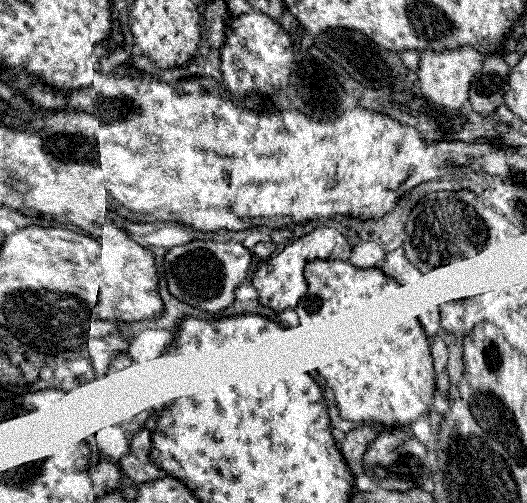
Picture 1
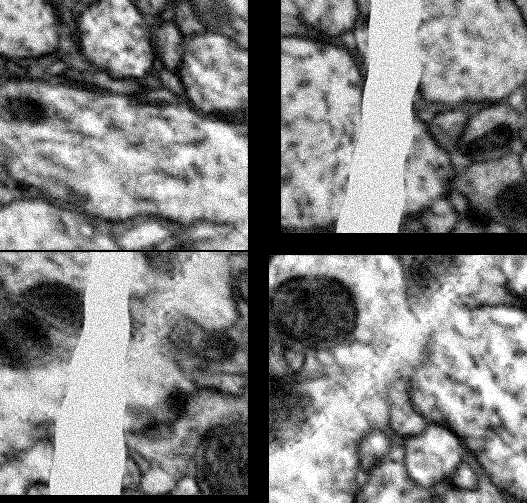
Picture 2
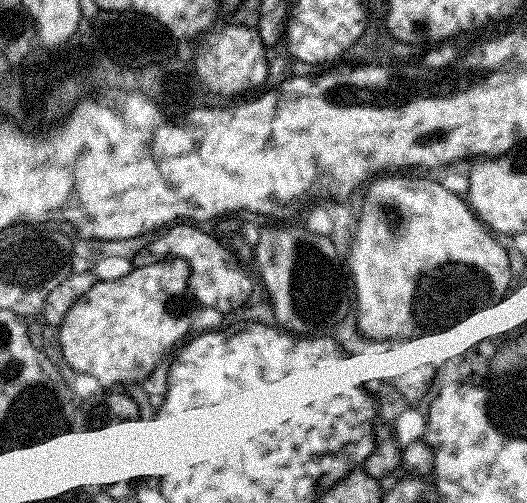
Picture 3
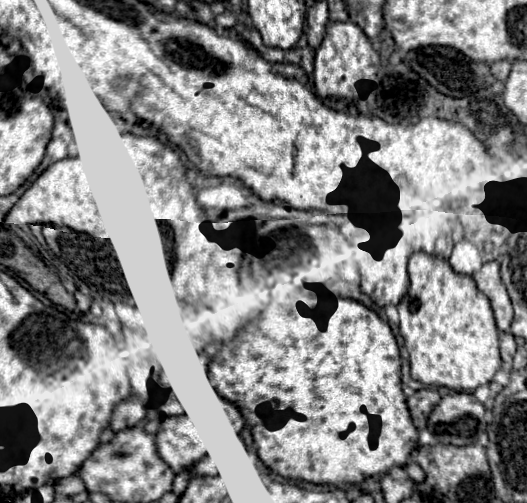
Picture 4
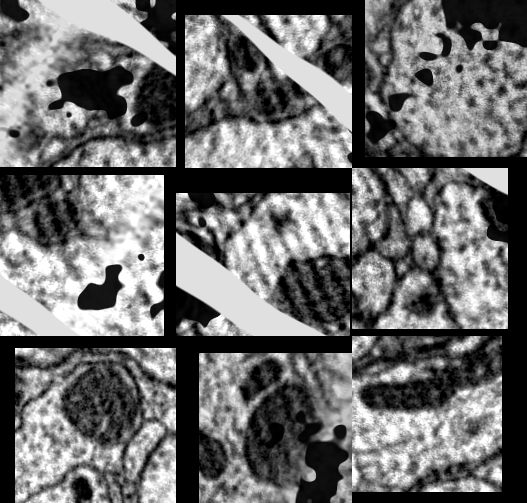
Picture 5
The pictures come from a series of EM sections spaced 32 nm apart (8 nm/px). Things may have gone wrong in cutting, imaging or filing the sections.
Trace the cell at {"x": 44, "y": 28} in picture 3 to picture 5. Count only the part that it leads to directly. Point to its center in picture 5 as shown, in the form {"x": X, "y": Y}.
{"x": 298, "y": 23}

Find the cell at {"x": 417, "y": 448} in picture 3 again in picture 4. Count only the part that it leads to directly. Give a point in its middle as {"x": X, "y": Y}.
{"x": 129, "y": 413}

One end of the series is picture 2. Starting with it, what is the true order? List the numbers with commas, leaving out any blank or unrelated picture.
2, 4, 1, 5, 3

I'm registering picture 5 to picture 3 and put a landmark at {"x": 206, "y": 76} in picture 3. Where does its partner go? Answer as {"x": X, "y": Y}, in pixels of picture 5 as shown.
{"x": 89, "y": 204}

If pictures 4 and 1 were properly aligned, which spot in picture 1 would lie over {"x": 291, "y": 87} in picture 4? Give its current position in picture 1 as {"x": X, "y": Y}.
{"x": 202, "y": 103}

